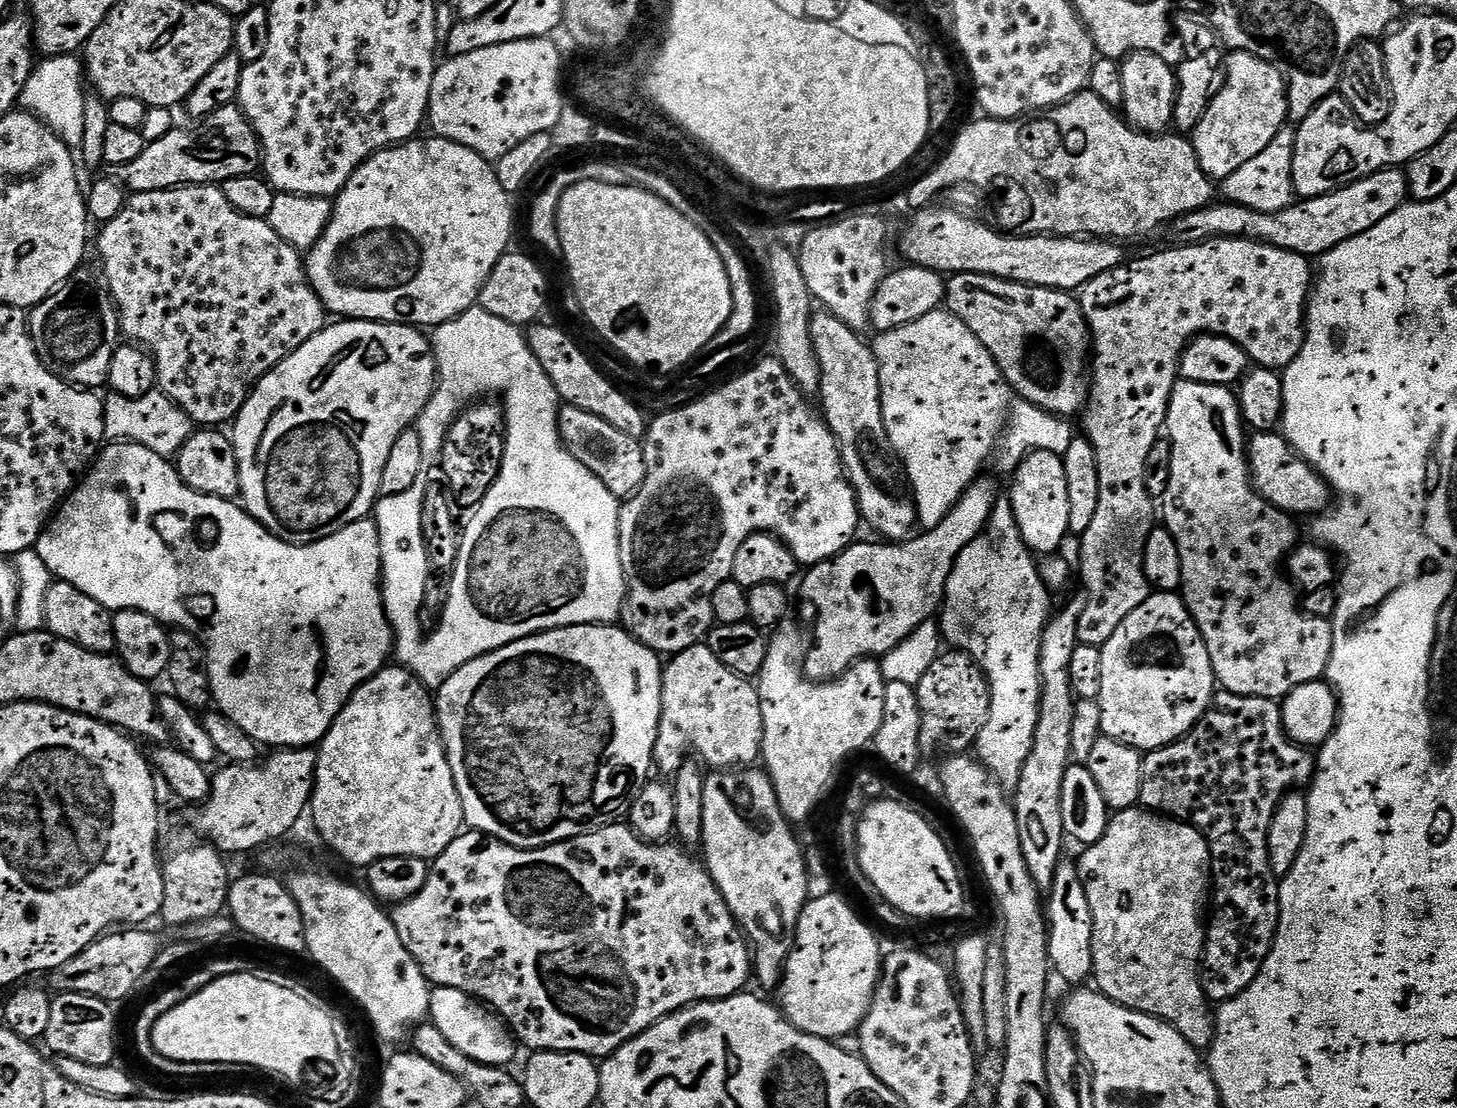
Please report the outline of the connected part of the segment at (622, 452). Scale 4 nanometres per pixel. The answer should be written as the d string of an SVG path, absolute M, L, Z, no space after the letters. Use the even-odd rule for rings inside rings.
M564 404L560 409L560 440L568 447L568 452L597 476L614 494L616 499L624 502L629 496L635 496L646 478L646 462L644 461L644 445L637 437L622 434L610 422L598 418L598 414L590 414L573 404Z

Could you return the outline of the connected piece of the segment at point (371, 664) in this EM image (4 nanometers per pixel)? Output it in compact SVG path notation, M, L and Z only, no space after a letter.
M109 443L96 457L91 471L56 509L44 533L38 538L34 551L63 583L82 590L82 594L90 594L94 602L109 610L145 612L165 626L198 637L204 646L204 654L208 657L208 673L215 707L238 726L242 726L242 730L246 730L246 734L250 734L250 738L254 738L257 744L269 744L269 749L272 750L312 748L319 745L357 688L372 676L378 675L389 663L394 652L392 627L384 609L382 550L375 519L365 518L350 522L350 526L338 530L338 534L330 534L309 544L291 544L272 535L270 530L266 530L266 526L262 526L250 513L245 512L239 503L207 496L186 486L171 459L164 459L142 444Z

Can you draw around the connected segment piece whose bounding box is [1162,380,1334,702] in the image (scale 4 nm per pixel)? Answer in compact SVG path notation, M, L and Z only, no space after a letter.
M1180 380L1176 383L1172 397L1168 400L1166 436L1172 445L1172 461L1170 482L1166 486L1166 494L1162 497L1162 524L1172 535L1174 542L1178 542L1178 554L1182 558L1182 599L1206 642L1206 650L1210 654L1210 666L1216 675L1217 685L1226 692L1280 702L1294 690L1298 690L1298 686L1306 686L1321 679L1327 673L1334 646L1334 630L1331 619L1323 620L1311 616L1298 603L1297 589L1288 579L1284 569L1288 553L1298 544L1297 521L1289 513L1275 508L1269 500L1256 493L1256 487L1252 485L1252 471L1248 469L1249 437L1244 436L1244 432L1246 433L1246 425L1244 415L1240 412L1240 401L1231 387L1223 384L1203 384L1193 380Z

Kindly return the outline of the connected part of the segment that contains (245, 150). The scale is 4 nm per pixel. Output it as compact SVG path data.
M235 103L214 110L214 114L199 121L196 132L187 132L183 126L172 129L166 138L144 145L142 154L134 162L126 162L115 169L115 179L129 193L157 192L189 184L219 185L230 178L251 176L262 168L260 140L252 124Z

